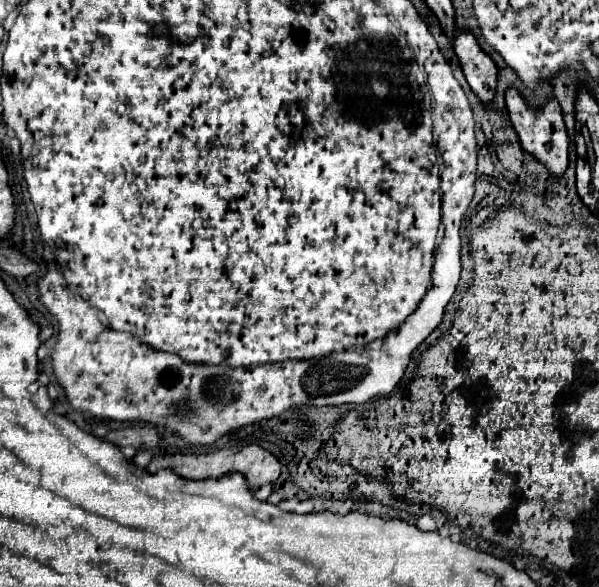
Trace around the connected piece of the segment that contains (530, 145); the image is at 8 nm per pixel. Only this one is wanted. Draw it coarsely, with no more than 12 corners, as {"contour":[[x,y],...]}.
{"contour":[[516,89],[506,105],[522,149],[562,177],[570,139],[556,101],[532,111]]}

